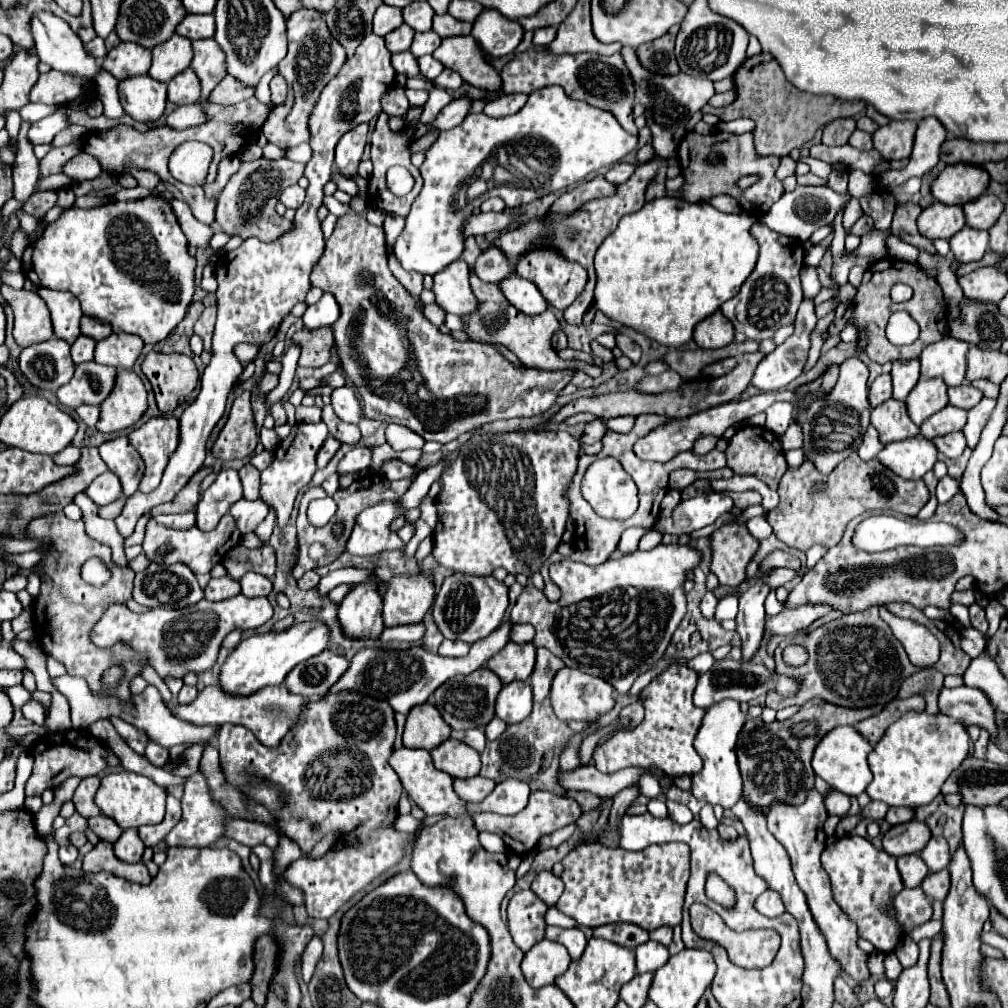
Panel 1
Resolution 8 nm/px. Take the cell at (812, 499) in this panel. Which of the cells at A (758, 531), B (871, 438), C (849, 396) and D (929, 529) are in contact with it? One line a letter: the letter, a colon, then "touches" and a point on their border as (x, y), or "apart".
A: touches (769, 524)
B: touches (864, 460)
C: touches (834, 467)
D: touches (888, 512)

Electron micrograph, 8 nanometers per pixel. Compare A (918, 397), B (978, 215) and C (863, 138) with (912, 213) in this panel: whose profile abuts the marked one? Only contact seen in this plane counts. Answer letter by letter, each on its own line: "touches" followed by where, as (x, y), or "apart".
A: apart
B: apart
C: apart

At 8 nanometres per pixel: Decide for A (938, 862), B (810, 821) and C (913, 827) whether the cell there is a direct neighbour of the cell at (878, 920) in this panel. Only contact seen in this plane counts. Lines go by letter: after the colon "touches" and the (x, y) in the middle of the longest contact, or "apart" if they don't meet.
A: apart
B: touches (832, 893)
C: touches (889, 853)

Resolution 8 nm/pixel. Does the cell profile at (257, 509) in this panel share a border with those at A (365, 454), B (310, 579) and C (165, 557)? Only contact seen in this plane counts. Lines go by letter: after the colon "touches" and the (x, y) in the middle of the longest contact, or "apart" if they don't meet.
A: apart
B: apart
C: touches (235, 523)

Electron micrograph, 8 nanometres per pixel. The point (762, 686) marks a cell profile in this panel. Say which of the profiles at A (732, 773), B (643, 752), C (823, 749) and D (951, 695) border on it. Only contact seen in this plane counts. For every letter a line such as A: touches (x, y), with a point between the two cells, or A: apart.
A: touches (723, 699)
B: touches (692, 695)
C: apart
D: apart

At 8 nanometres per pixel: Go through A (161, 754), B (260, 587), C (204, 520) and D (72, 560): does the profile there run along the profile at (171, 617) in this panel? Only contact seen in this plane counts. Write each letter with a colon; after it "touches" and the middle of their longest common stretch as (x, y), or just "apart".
A: apart
B: touches (252, 597)
C: apart
D: touches (116, 643)

